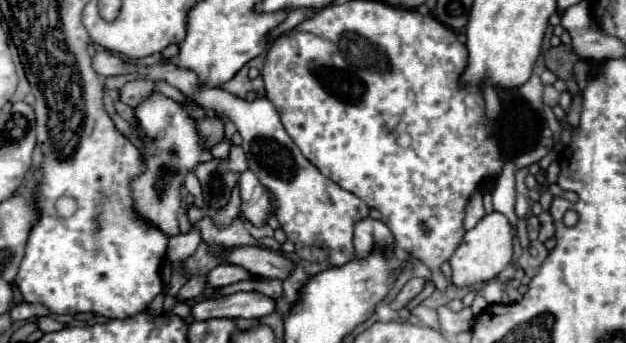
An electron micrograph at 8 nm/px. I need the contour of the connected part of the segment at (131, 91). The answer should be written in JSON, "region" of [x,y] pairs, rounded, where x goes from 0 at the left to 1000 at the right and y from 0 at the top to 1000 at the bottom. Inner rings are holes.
{"region":[[[211,233],[211,239],[201,239],[201,251],[195,257],[195,274],[192,274],[192,292],[211,315],[217,315],[227,292],[233,292],[243,268],[249,262],[246,239],[243,233]]]}

